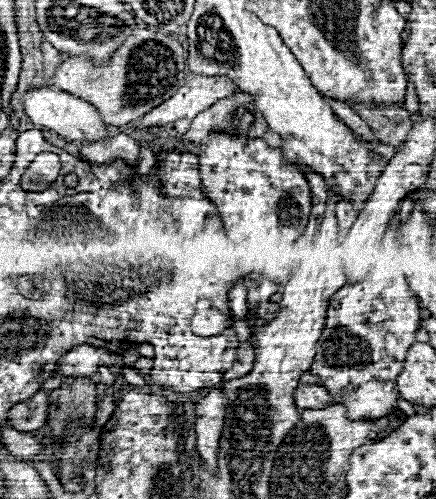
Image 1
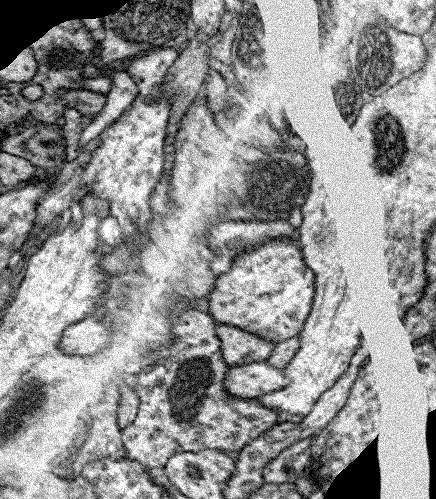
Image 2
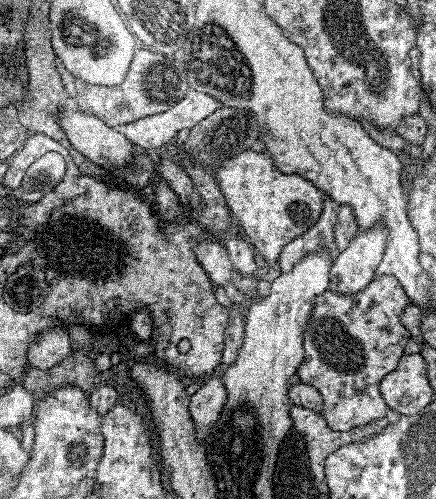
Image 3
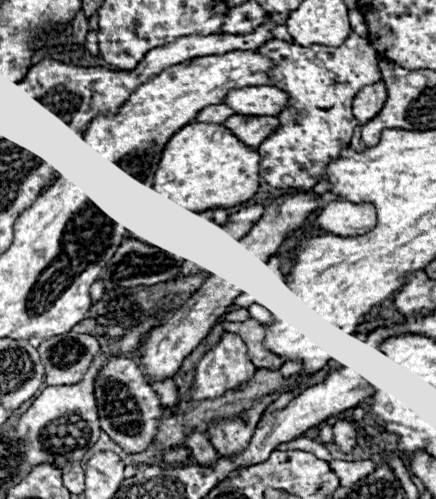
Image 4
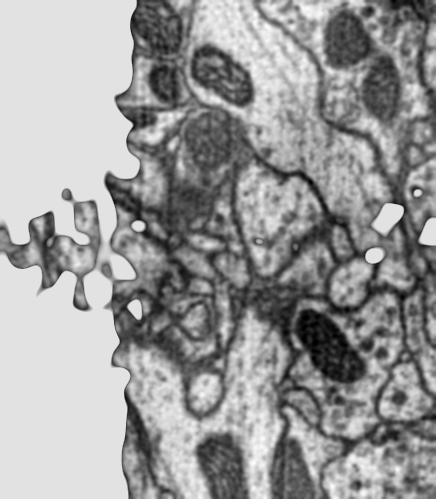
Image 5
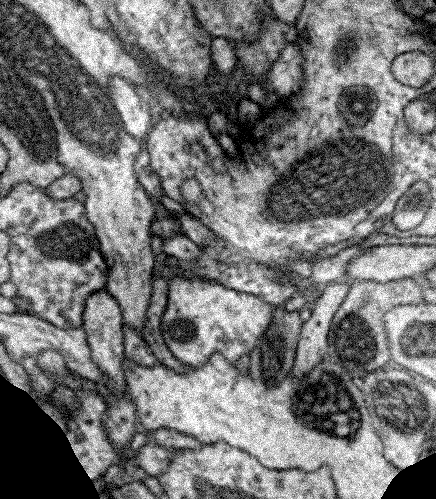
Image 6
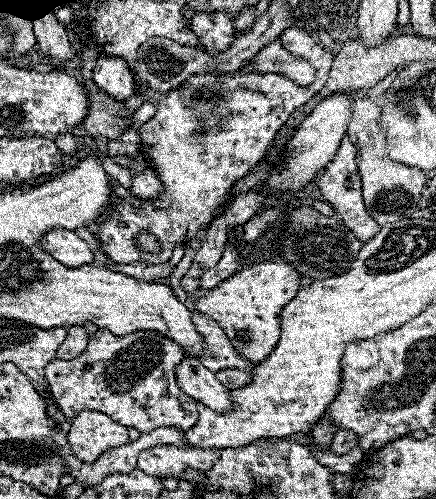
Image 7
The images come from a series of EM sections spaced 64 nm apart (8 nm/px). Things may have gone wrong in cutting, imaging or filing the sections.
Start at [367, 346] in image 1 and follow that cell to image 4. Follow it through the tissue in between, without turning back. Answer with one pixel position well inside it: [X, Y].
[319, 82]

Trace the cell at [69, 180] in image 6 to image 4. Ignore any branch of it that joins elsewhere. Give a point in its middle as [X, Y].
[366, 104]

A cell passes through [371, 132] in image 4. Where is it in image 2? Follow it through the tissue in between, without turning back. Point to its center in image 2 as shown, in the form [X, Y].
[91, 433]

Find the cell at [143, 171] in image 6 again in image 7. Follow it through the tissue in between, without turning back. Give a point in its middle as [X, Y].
[146, 272]

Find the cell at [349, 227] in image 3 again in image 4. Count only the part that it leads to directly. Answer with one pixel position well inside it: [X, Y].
[217, 113]

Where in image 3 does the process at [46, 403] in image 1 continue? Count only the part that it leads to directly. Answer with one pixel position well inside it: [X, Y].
[12, 411]

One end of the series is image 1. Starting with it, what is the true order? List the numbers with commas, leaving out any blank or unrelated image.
1, 6, 3, 7, 5, 2, 4

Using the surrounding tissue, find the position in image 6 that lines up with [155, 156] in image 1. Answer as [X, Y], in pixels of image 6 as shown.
[307, 284]

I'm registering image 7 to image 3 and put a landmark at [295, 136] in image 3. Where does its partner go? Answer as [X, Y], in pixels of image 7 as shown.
[322, 321]

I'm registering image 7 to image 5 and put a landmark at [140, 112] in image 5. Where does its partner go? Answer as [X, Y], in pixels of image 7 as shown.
[360, 177]

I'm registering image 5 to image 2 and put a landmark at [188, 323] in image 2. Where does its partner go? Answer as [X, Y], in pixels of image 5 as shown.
[262, 306]

